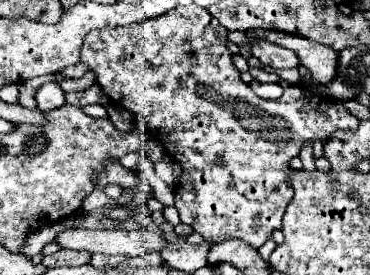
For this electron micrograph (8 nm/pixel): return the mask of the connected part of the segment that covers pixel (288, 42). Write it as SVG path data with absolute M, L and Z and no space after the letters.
M263 28L245 30L245 36L249 42L267 40L293 50L301 58L301 64L307 68L313 84L326 85L329 80L333 80L333 74L337 74L337 52L329 50L329 46L309 42L307 38L295 34L281 34L277 30L263 30Z

